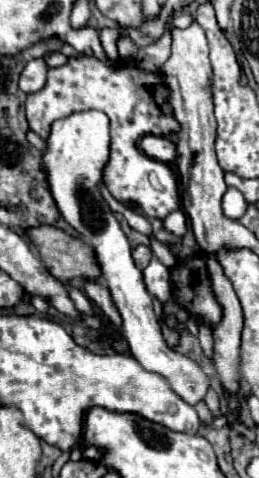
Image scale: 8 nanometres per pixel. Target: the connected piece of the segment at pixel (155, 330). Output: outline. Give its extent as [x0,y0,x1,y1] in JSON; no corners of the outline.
[42,111,208,405]

